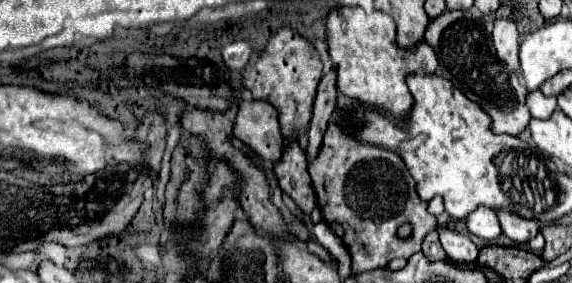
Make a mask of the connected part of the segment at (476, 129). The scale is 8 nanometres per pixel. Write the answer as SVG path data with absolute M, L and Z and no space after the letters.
M409 75L407 85L413 93L415 105L411 109L411 119L403 127L391 123L381 111L361 105L355 99L339 95L339 107L333 113L333 121L341 123L347 133L355 135L363 143L379 145L383 149L395 151L403 157L409 173L417 181L417 193L421 199L431 201L441 195L445 199L445 211L459 221L465 221L471 211L485 205L497 211L503 233L523 245L539 233L537 221L521 219L513 215L513 203L501 187L499 169L495 167L495 157L505 149L521 147L523 141L513 135L497 135L491 131L491 117L471 99L467 99L453 83L439 75Z

